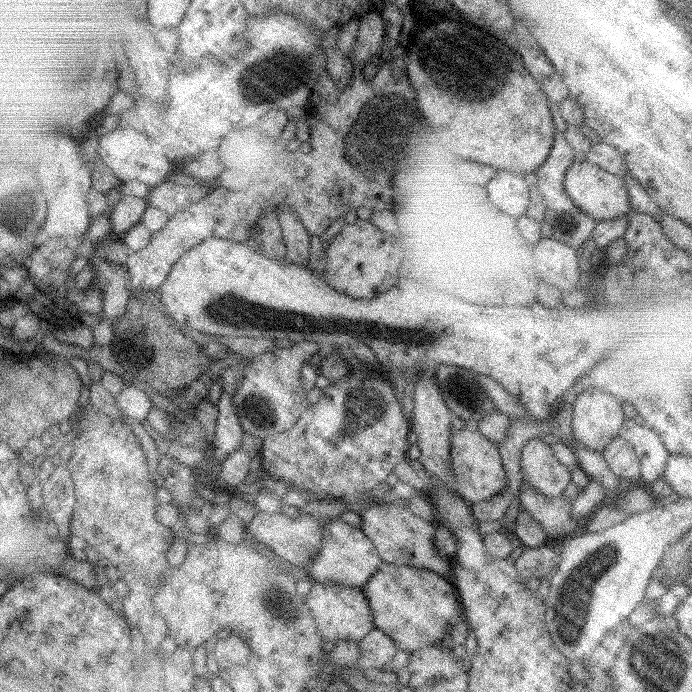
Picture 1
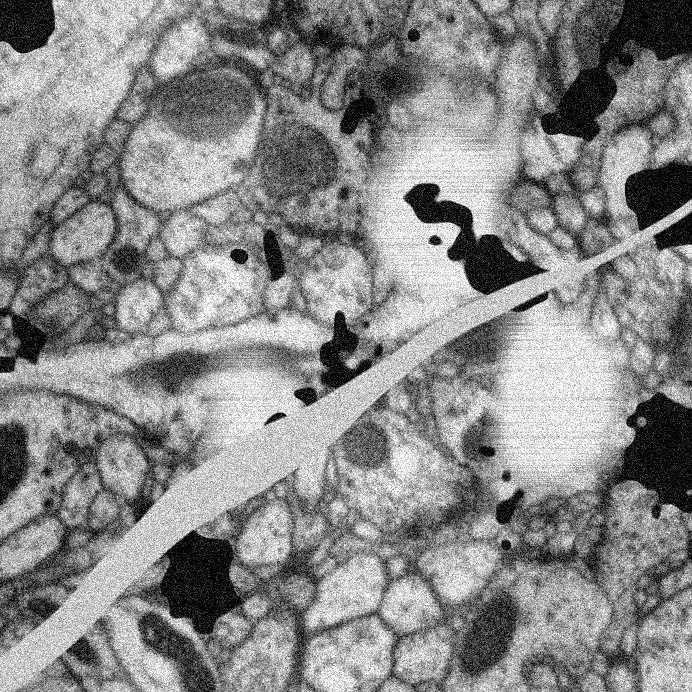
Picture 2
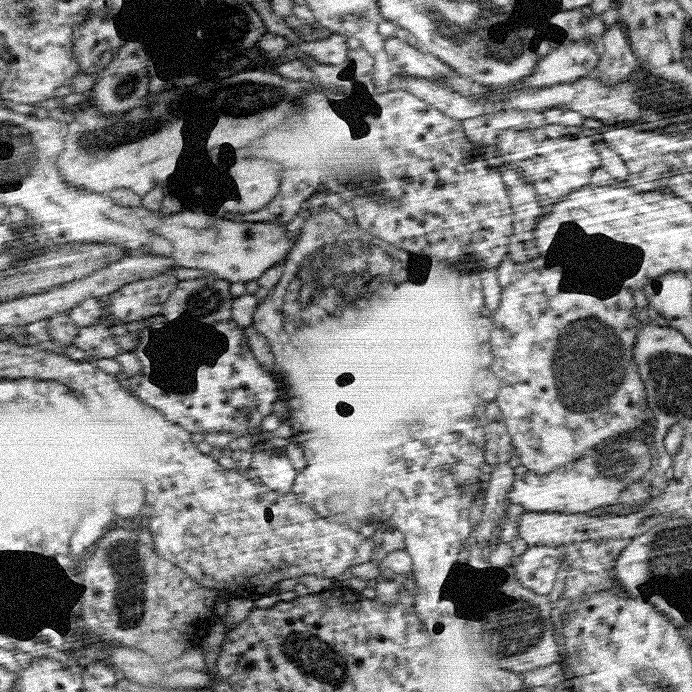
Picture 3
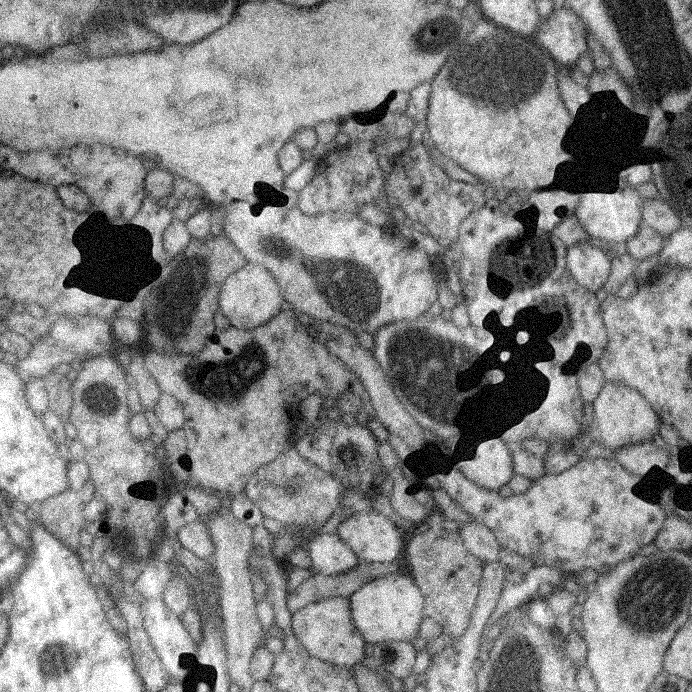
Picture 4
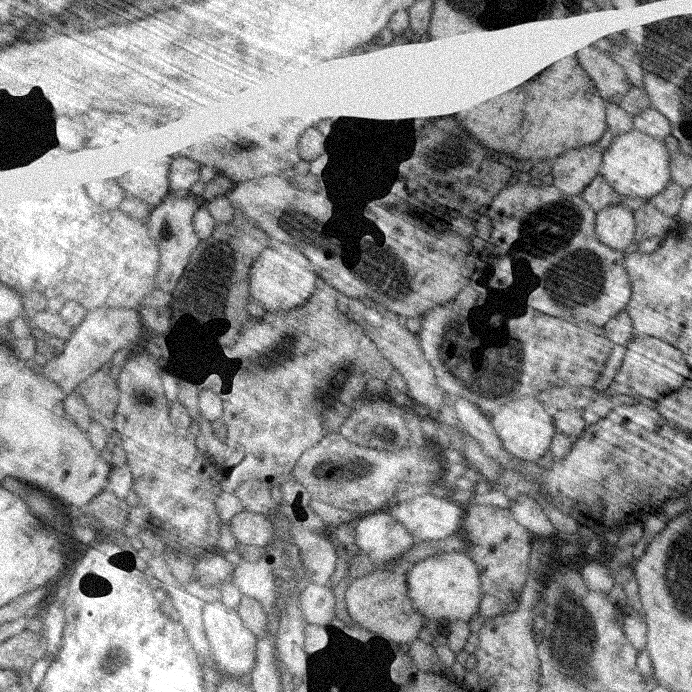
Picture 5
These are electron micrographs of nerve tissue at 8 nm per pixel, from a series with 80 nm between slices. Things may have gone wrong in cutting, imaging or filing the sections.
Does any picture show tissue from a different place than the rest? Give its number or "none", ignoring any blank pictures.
3

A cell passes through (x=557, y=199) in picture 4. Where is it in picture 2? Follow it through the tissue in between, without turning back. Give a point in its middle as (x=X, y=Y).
(x=184, y=233)

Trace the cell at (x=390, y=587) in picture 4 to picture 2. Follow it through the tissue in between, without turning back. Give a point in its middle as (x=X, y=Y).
(x=343, y=665)

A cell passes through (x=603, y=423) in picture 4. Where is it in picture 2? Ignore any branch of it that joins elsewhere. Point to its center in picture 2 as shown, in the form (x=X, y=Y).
(x=122, y=465)

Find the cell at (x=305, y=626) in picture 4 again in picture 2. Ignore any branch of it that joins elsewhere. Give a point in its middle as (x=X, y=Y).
(x=424, y=657)

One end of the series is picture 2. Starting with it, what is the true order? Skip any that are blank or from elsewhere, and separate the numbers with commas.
2, 1, 5, 4

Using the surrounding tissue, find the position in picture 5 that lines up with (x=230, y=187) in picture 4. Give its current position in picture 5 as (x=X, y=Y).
(x=254, y=167)

